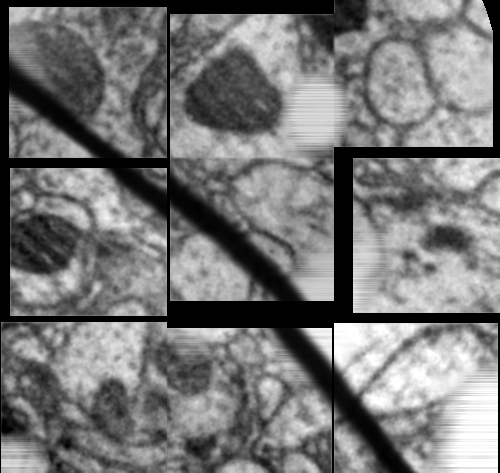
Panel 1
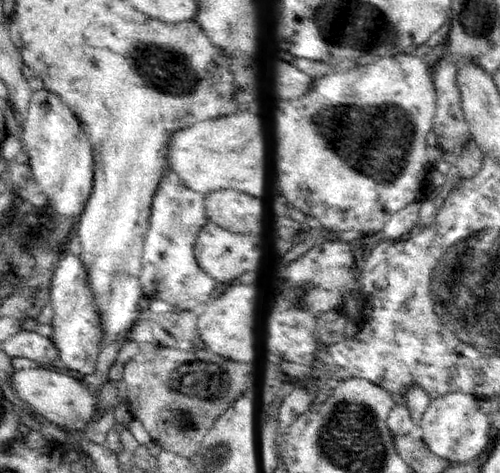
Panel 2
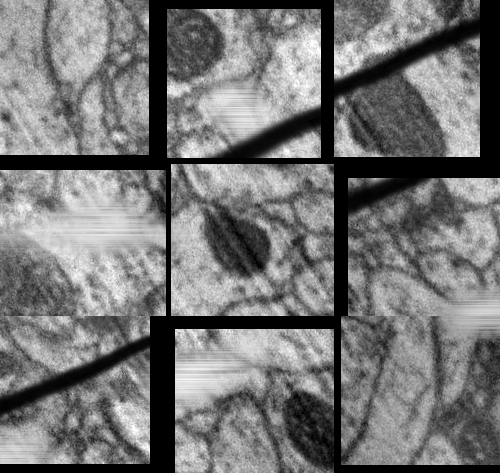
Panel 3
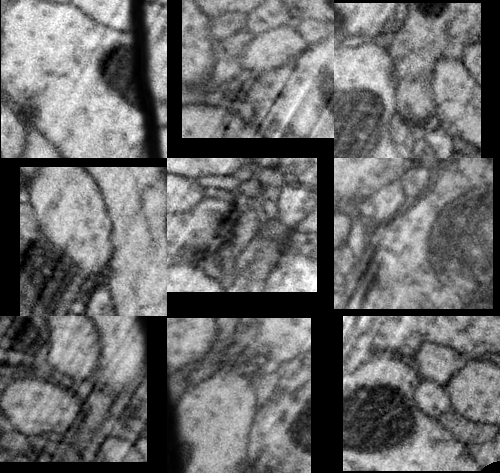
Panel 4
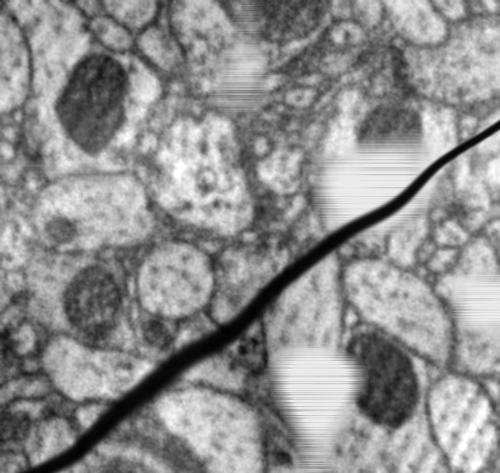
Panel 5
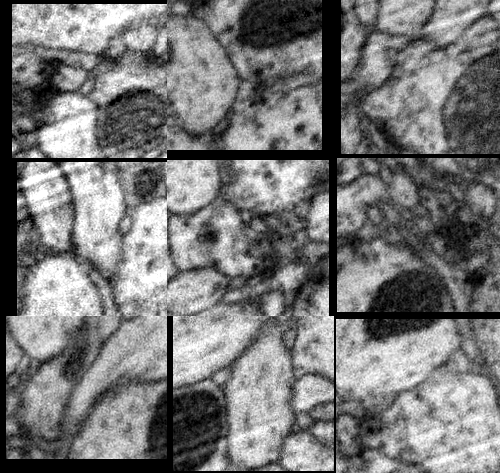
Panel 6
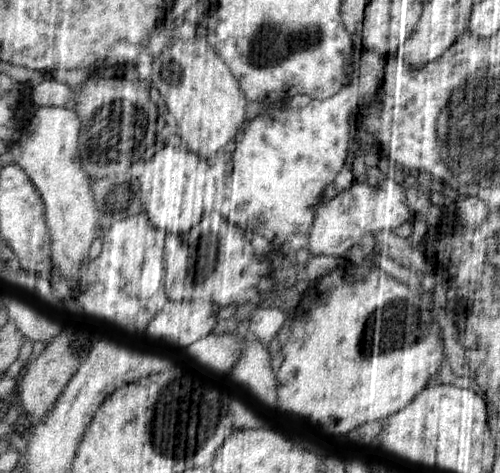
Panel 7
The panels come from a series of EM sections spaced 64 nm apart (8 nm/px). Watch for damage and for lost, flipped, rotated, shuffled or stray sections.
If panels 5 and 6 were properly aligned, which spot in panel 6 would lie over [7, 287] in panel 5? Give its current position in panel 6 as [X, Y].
[105, 41]

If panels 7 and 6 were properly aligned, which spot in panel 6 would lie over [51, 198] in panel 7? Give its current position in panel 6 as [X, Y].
[75, 178]

